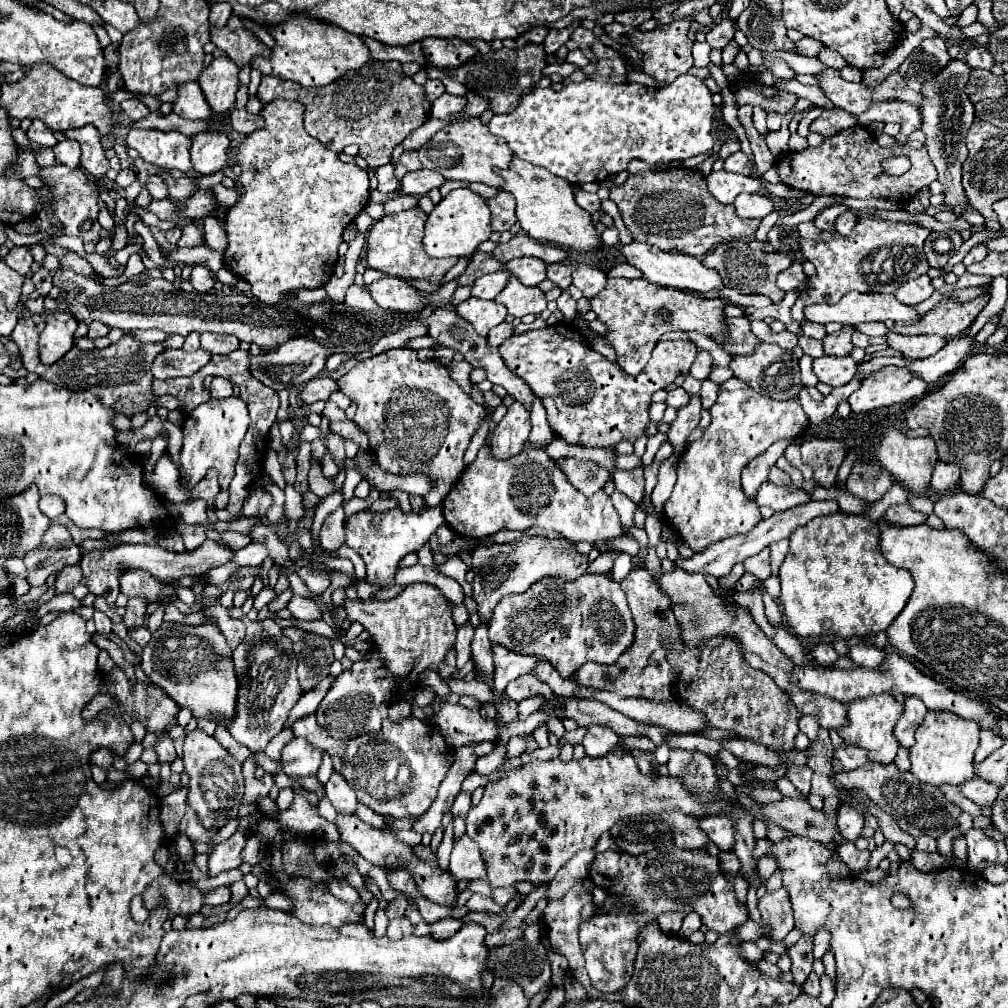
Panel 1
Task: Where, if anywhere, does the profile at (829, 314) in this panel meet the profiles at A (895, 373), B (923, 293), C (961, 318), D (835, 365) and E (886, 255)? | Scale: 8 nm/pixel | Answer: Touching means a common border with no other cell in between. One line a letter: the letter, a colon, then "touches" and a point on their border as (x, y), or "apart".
A: apart
B: touches (902, 302)
C: touches (907, 323)
D: apart
E: touches (841, 297)

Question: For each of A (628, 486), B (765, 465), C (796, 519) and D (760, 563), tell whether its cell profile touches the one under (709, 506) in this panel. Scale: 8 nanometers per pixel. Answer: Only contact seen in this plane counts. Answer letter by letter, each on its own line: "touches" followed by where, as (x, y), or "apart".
A: apart
B: touches (751, 460)
C: touches (729, 537)
D: apart

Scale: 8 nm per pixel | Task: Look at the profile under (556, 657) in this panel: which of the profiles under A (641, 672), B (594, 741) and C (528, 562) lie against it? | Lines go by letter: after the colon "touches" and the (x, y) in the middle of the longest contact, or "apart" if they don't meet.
A: touches (629, 647)
B: apart
C: touches (529, 588)

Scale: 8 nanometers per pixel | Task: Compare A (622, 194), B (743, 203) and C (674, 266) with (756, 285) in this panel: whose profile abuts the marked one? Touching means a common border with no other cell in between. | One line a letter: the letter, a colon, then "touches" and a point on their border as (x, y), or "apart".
A: touches (724, 243)
B: apart
C: touches (715, 270)

